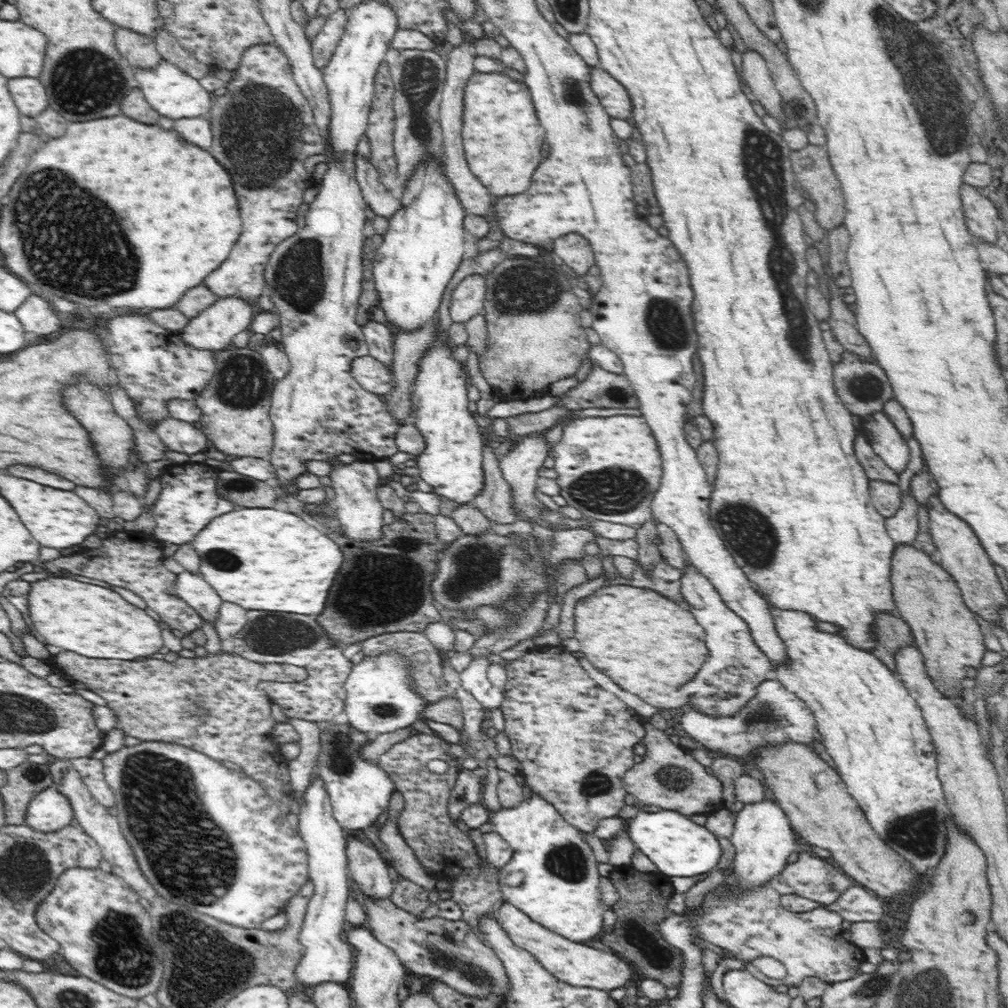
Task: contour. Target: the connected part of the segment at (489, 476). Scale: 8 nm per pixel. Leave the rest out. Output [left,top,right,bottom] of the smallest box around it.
[471,417,519,525]

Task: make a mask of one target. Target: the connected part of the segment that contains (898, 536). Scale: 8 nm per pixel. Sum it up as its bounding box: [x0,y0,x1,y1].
[885,492,918,544]

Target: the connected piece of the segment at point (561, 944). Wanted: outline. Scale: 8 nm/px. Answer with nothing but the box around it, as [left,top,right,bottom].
[495,903,632,992]

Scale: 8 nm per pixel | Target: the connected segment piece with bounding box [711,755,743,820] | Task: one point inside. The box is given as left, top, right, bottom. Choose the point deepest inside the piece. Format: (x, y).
(726, 769)

